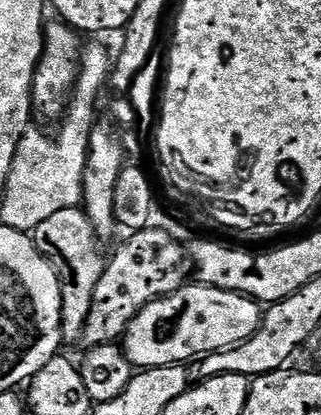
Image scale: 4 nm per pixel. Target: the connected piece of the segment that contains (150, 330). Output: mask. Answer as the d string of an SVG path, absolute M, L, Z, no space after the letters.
M195 282L144 305L144 309L136 313L124 336L126 360L135 369L145 369L173 363L186 365L201 360L204 355L228 351L256 333L263 314L259 303L238 291L225 291Z

